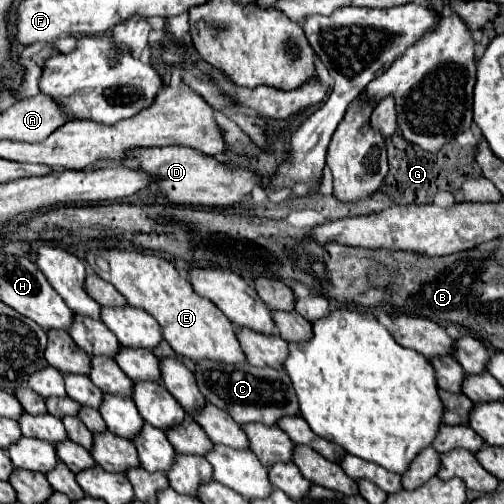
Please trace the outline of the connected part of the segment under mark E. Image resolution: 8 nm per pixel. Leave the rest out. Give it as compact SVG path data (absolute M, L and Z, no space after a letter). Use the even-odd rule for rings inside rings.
M118 249L88 253L86 259L94 267L96 275L112 283L126 297L128 305L144 309L160 323L164 339L170 343L178 357L192 359L194 363L202 359L226 365L246 363L246 355L236 339L236 331L230 319L224 317L210 299L200 297L166 259Z

